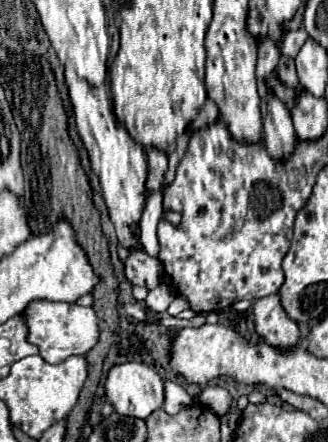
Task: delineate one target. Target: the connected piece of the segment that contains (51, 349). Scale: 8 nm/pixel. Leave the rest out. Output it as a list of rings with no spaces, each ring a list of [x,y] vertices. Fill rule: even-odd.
[[[35,300],[31,302],[25,312],[27,324],[27,342],[39,348],[39,356],[49,362],[57,364],[73,354],[87,354],[99,340],[99,326],[93,308],[85,308],[79,304],[67,302],[49,302],[49,300]]]

